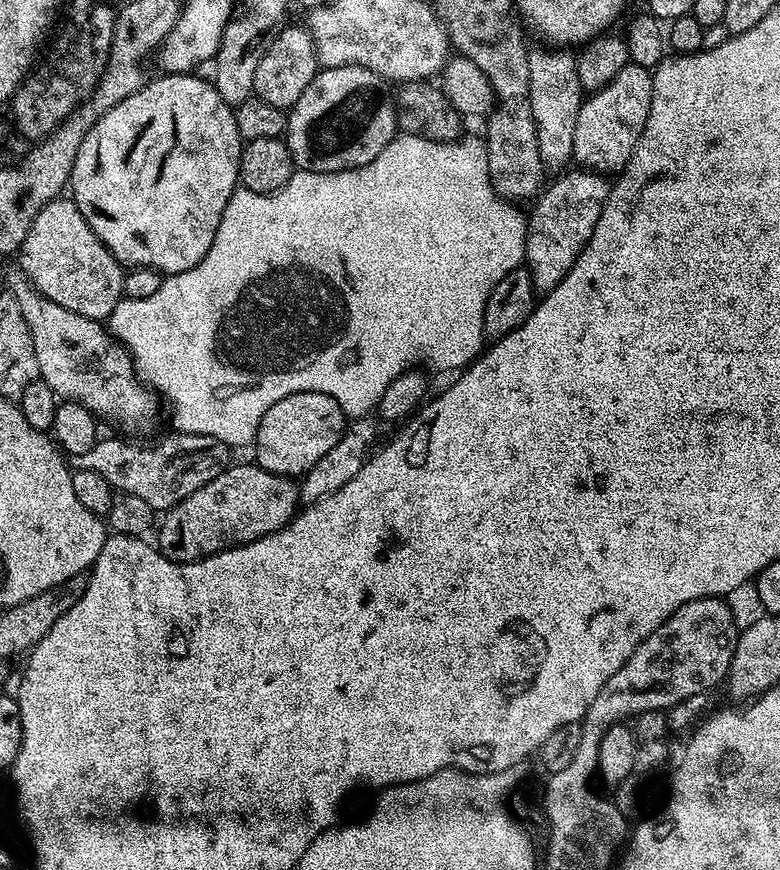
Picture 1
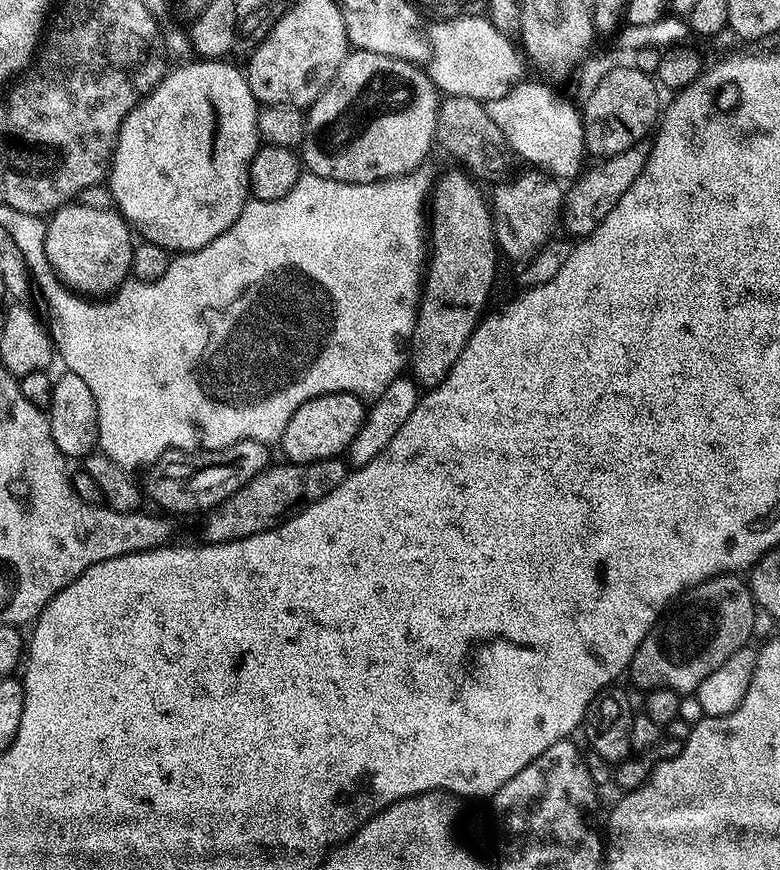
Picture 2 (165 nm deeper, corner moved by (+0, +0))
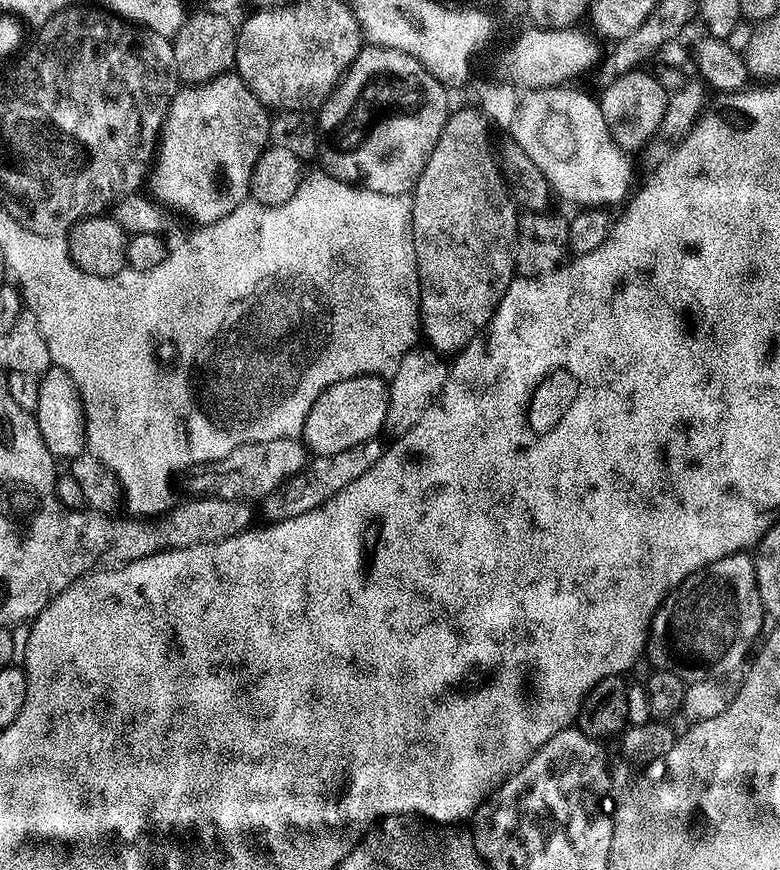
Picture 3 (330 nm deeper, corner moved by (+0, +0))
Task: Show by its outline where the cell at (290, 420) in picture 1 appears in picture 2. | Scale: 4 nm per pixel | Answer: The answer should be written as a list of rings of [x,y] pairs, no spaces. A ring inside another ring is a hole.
[[[331,392],[310,398],[290,414],[286,430],[278,437],[284,451],[283,459],[294,464],[309,464],[319,460],[340,458],[354,442],[366,415],[365,401],[354,394]]]

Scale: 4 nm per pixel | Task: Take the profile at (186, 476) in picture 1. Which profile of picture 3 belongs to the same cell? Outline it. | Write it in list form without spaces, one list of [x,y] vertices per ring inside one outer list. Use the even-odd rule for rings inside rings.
[[[278,438],[261,444],[243,444],[214,464],[193,471],[188,480],[192,494],[203,494],[217,500],[263,501],[288,477],[298,474],[308,465],[310,453],[300,438]]]

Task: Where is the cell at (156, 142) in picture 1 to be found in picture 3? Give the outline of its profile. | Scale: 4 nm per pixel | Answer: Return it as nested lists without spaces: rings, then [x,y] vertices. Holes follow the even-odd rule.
[[[225,74],[205,84],[181,87],[172,100],[154,153],[154,163],[150,168],[151,198],[169,210],[181,208],[186,215],[201,220],[204,226],[218,223],[230,214],[230,210],[238,210],[240,203],[249,199],[254,166],[265,148],[269,147],[269,119],[269,109],[238,75]]]

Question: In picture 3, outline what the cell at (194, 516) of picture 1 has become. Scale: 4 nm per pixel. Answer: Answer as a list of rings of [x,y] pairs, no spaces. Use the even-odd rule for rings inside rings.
[[[379,439],[367,440],[358,446],[350,446],[350,450],[342,450],[342,454],[330,454],[309,459],[308,465],[301,472],[288,477],[280,487],[275,488],[271,494],[264,497],[262,507],[264,507],[265,517],[263,519],[275,522],[286,518],[298,518],[298,514],[306,514],[306,510],[314,510],[314,506],[322,506],[322,502],[334,498],[338,490],[362,478],[362,474],[366,474],[366,470],[370,470],[370,466],[374,466],[374,462],[382,458],[385,445],[380,443]]]

